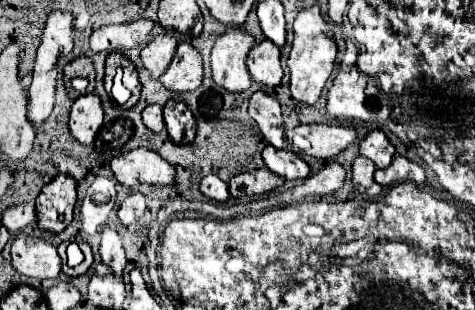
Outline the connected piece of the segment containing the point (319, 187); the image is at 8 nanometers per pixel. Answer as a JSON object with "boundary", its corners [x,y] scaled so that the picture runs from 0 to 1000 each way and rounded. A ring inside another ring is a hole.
{"boundary":[[[714,526],[684,532],[672,558],[638,584],[642,629],[697,629],[726,590],[726,545]]]}

